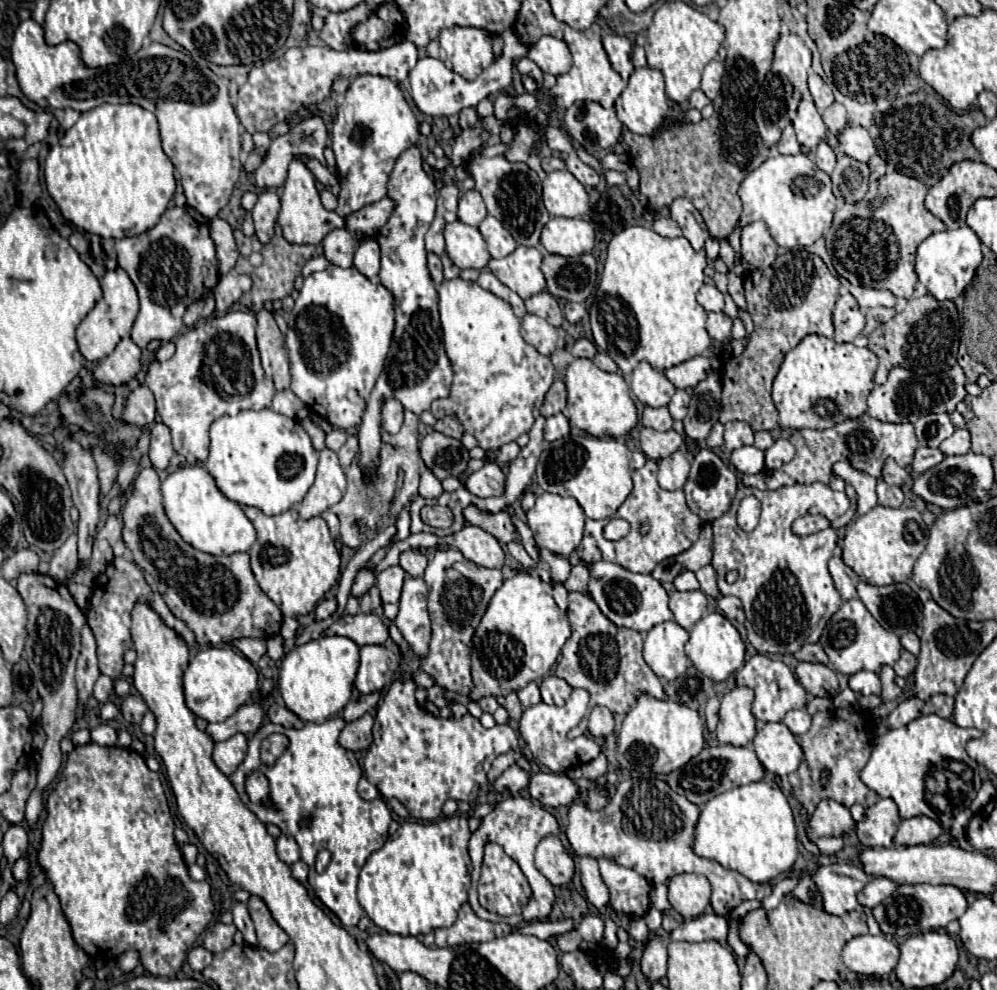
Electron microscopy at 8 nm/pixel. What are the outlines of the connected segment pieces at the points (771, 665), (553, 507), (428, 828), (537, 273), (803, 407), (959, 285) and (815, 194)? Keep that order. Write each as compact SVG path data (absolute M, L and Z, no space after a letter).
M753 655L739 671L737 671L737 685L749 687L755 691L753 701L753 715L757 721L783 721L785 713L791 709L805 709L807 705L807 693L801 687L801 683L795 679L791 669L783 661L773 661L765 655Z
M541 493L535 501L535 507L527 511L527 525L533 531L537 547L549 549L551 553L563 555L563 557L569 557L577 549L577 545L581 543L583 523L585 523L585 513L581 511L579 503L573 497L559 497L559 495Z
M457 813L453 817L443 817L435 823L403 823L395 835L391 835L385 845L375 851L359 873L359 903L367 917L387 933L419 937L431 933L439 927L451 927L457 919L457 911L467 901L467 889L471 887L471 859L467 853L469 827L465 815Z
M519 245L511 255L489 261L489 271L521 299L545 291L545 277L541 273L543 255L537 247Z
M807 335L785 355L773 381L773 401L779 411L779 425L785 429L829 429L845 419L867 411L867 397L873 389L877 355L867 347L837 343L821 335Z
M959 227L955 231L941 231L929 235L919 247L917 247L917 259L915 259L915 273L919 281L929 289L929 293L937 301L951 299L955 301L963 289L971 283L975 269L981 263L981 241L979 237L967 227Z
M803 153L777 155L763 161L743 179L739 197L743 201L739 225L745 227L755 221L765 221L773 241L785 249L813 245L833 221L835 196L831 193L831 179Z

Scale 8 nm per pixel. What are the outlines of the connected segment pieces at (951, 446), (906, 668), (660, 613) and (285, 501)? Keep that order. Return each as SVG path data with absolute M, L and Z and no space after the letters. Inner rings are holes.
M955 429L955 433L949 439L945 439L939 449L945 455L965 455L965 453L969 453L969 447L971 447L969 431L967 429Z
M901 651L901 657L899 657L899 661L893 665L893 669L895 669L895 673L899 675L899 677L909 677L911 673L913 673L913 669L915 669L915 665L917 665L917 659L915 659L915 655L911 655L909 651Z
M599 561L589 565L589 595L601 609L601 613L615 623L617 627L627 627L639 633L647 633L651 627L673 619L669 607L667 607L667 593L659 581L655 581L651 575L639 575L631 573L615 563Z
M271 409L241 411L235 417L225 415L217 419L209 429L209 437L211 449L205 469L215 479L219 491L239 505L257 507L265 515L281 515L303 501L313 485L317 451L307 431L295 419Z

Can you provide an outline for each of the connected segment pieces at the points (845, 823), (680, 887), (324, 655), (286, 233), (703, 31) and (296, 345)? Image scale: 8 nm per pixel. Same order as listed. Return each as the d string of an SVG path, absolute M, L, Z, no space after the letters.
M833 799L819 801L815 813L805 823L807 837L811 841L817 841L825 835L847 835L855 829L855 821L851 819L851 813L847 807L841 807L841 803Z
M685 873L669 879L669 901L675 911L679 911L685 919L695 919L703 915L709 907L711 885L703 875Z
M323 635L317 641L303 643L289 651L279 669L279 691L289 711L299 719L323 723L337 715L349 701L359 667L359 647L339 635Z
M293 159L289 165L289 175L283 185L281 195L281 211L277 223L283 229L283 237L289 243L311 243L317 245L329 235L333 229L345 229L345 219L339 217L335 211L325 211L319 201L319 191L315 187L315 177L307 169L307 165L299 159Z
M667 1L655 11L653 23L647 29L647 65L665 75L667 97L673 103L685 103L689 95L699 89L703 67L717 57L723 37L725 29L719 23L711 21L705 13L693 9L685 1Z
M331 265L331 271L319 271L303 281L295 307L289 313L287 325L287 349L291 363L291 391L327 419L335 429L353 431L365 413L369 393L383 369L383 361L389 351L393 335L393 297L381 283L371 283L355 267L341 269Z

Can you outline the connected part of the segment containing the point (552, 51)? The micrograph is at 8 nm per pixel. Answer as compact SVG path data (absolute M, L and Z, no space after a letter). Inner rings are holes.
M545 35L535 45L531 45L527 57L535 61L541 67L541 71L553 75L561 75L571 67L569 47L551 35Z

